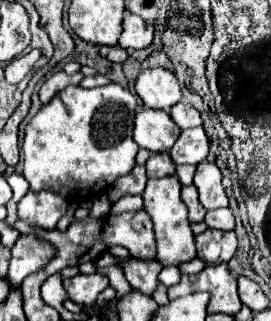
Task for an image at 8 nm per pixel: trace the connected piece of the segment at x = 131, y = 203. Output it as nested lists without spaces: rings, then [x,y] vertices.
[[[126,195],[117,201],[111,214],[125,214],[125,212],[139,212],[143,210],[143,198],[141,195]]]

